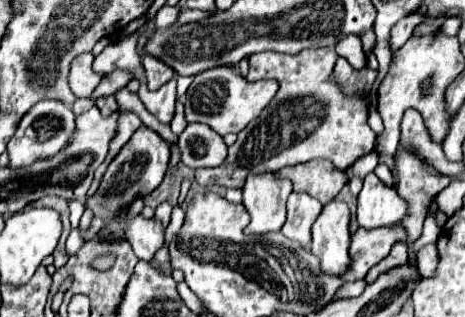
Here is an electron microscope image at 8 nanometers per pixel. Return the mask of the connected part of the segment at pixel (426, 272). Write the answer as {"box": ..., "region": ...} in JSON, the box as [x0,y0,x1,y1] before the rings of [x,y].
{"box":[418,244,439,278],"region":[[[428,244],[418,252],[418,269],[423,278],[433,276],[438,262],[439,254],[436,244]]]}

